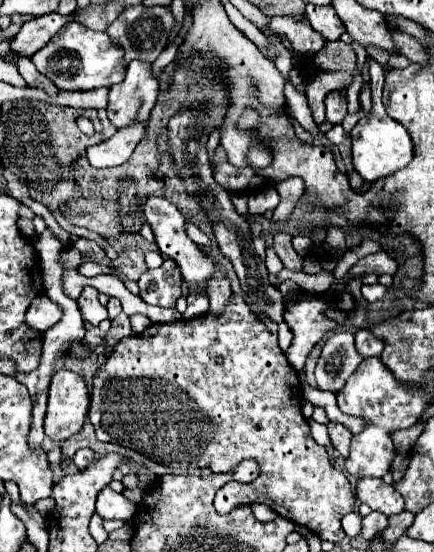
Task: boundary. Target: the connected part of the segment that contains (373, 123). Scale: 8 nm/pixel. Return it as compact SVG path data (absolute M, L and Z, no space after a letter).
M370 62L370 86L372 86L372 110L366 118L362 118L350 132L352 138L352 166L354 170L368 182L376 182L404 168L412 160L412 140L402 124L394 122L382 104L382 86L384 86L384 70L378 62Z

